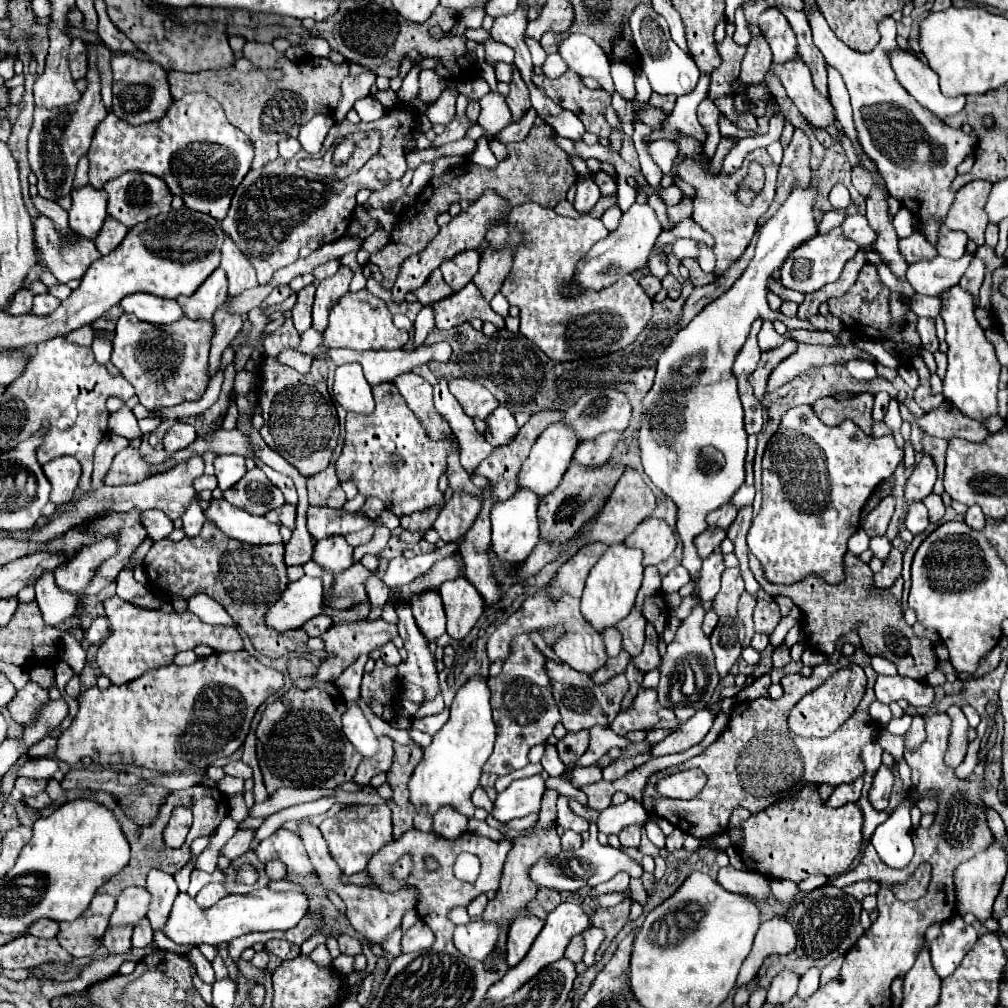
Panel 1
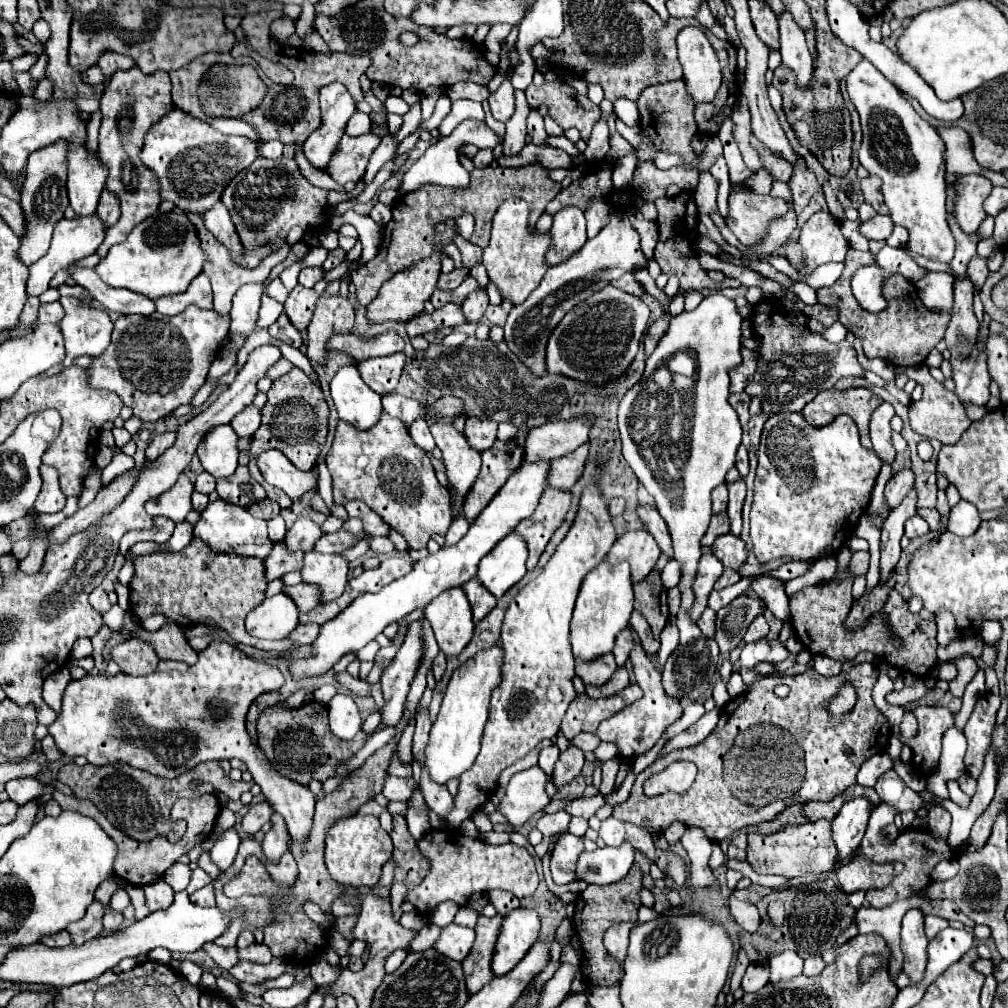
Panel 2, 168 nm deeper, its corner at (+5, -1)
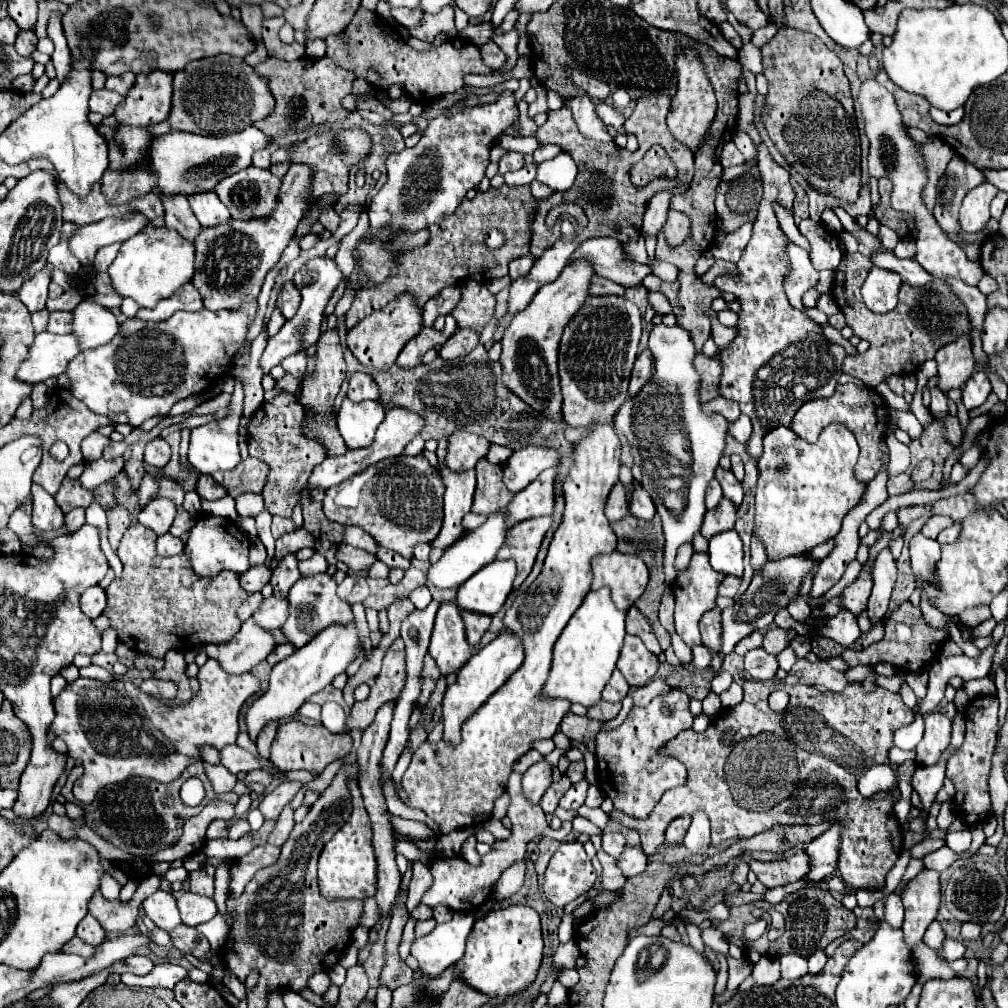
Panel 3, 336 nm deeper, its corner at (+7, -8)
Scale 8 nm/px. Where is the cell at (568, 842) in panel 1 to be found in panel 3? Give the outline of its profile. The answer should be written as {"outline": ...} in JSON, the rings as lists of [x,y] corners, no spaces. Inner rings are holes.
{"outline":[[[563,842],[553,854],[547,870],[543,892],[551,904],[563,908],[595,884],[595,868],[581,842]]]}

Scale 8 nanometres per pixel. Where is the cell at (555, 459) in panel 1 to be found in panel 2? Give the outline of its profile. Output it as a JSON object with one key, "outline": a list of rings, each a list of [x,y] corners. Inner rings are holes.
{"outline":[[[537,461],[537,463],[523,463],[509,479],[507,483],[499,489],[499,493],[491,499],[491,503],[479,513],[479,517],[471,523],[467,535],[455,543],[455,545],[445,545],[437,553],[427,555],[425,559],[419,559],[411,573],[395,579],[393,583],[385,585],[377,593],[363,593],[359,595],[349,607],[345,607],[337,617],[329,619],[319,627],[317,639],[311,643],[311,657],[303,659],[291,659],[289,671],[295,681],[305,679],[305,677],[319,677],[325,675],[327,671],[333,669],[333,665],[347,653],[357,653],[361,647],[365,647],[369,641],[373,641],[383,629],[409,615],[417,607],[425,607],[435,599],[439,593],[451,589],[451,587],[461,587],[467,583],[471,577],[477,573],[479,561],[515,527],[527,519],[533,511],[535,505],[539,503],[539,493],[545,489],[547,481],[547,469],[549,461]]]}

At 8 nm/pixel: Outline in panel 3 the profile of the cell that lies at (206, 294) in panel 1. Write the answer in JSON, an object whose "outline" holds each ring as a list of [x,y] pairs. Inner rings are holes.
{"outline":[[[189,282],[183,288],[179,288],[171,298],[161,300],[161,304],[157,304],[155,308],[141,308],[137,312],[137,318],[141,320],[153,320],[153,322],[161,322],[167,320],[169,316],[173,316],[173,312],[179,310],[201,310],[203,308],[203,300],[201,294],[197,292],[197,288]]]}

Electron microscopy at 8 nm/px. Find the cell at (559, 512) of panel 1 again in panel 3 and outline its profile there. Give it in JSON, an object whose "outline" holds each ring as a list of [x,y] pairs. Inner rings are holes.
{"outline":[[[537,516],[533,520],[523,520],[521,524],[515,524],[513,530],[509,532],[505,546],[497,552],[497,558],[501,560],[511,558],[517,562],[517,578],[513,588],[519,588],[523,580],[529,576],[543,536],[551,528],[551,522],[553,522],[551,516]]]}

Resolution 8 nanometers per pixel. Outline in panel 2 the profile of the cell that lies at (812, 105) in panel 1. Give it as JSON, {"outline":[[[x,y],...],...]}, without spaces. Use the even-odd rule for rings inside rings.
{"outline":[[[789,11],[781,13],[777,17],[777,21],[779,21],[779,41],[781,41],[779,51],[783,55],[783,65],[787,65],[795,71],[797,83],[801,87],[807,87],[809,79],[811,79],[813,57],[805,45],[805,33],[795,23],[795,19]]]}

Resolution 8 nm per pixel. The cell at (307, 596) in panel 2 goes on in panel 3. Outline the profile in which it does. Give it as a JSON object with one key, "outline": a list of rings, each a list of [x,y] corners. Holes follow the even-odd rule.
{"outline":[[[271,596],[271,598],[265,598],[261,608],[253,614],[253,620],[271,630],[271,634],[275,638],[275,643],[283,644],[287,642],[286,637],[279,628],[285,624],[285,618],[289,616],[289,604],[287,604],[287,598],[277,598],[277,596]]]}

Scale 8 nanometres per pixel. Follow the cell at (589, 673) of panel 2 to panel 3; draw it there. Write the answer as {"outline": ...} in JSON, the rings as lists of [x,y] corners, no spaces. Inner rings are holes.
{"outline":[[[615,668],[611,680],[609,680],[609,684],[605,686],[605,690],[603,690],[601,696],[603,696],[603,700],[609,700],[609,702],[621,702],[621,700],[627,696],[627,692],[629,692],[629,684],[627,684],[627,680],[621,676],[621,672]]]}

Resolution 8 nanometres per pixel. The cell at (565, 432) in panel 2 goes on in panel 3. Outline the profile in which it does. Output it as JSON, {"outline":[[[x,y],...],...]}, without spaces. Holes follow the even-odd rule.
{"outline":[[[525,446],[511,454],[511,458],[503,466],[503,480],[511,492],[523,490],[529,482],[533,482],[545,468],[557,466],[561,454],[555,448],[547,446]]]}

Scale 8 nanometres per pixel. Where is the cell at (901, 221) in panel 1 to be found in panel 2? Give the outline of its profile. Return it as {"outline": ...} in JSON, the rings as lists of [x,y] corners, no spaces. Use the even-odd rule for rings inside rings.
{"outline":[[[895,225],[893,233],[887,237],[887,245],[891,245],[891,247],[905,247],[905,245],[907,245],[907,239],[909,239],[907,229]]]}

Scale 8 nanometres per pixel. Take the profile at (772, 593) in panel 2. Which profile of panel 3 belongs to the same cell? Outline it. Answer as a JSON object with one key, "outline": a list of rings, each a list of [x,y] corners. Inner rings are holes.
{"outline":[[[735,530],[721,532],[709,540],[711,566],[725,576],[743,576],[743,542]],[[731,566],[737,566],[731,570]]]}

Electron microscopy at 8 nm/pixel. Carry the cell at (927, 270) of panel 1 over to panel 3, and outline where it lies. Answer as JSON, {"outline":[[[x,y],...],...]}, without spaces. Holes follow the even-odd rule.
{"outline":[[[953,156],[953,160],[949,162],[945,174],[939,178],[939,184],[937,184],[937,204],[933,214],[937,222],[941,224],[941,228],[947,234],[959,236],[965,246],[981,244],[985,240],[985,234],[969,234],[967,238],[967,234],[961,232],[961,226],[957,220],[959,206],[965,194],[983,182],[987,180],[981,170],[977,170],[973,164],[969,164],[961,156]]]}

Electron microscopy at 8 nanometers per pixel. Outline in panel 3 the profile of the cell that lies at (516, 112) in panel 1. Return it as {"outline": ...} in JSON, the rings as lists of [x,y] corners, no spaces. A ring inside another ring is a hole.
{"outline":[[[507,152],[501,160],[499,160],[499,174],[507,174],[511,170],[519,170],[523,168],[525,160],[521,152]]]}

